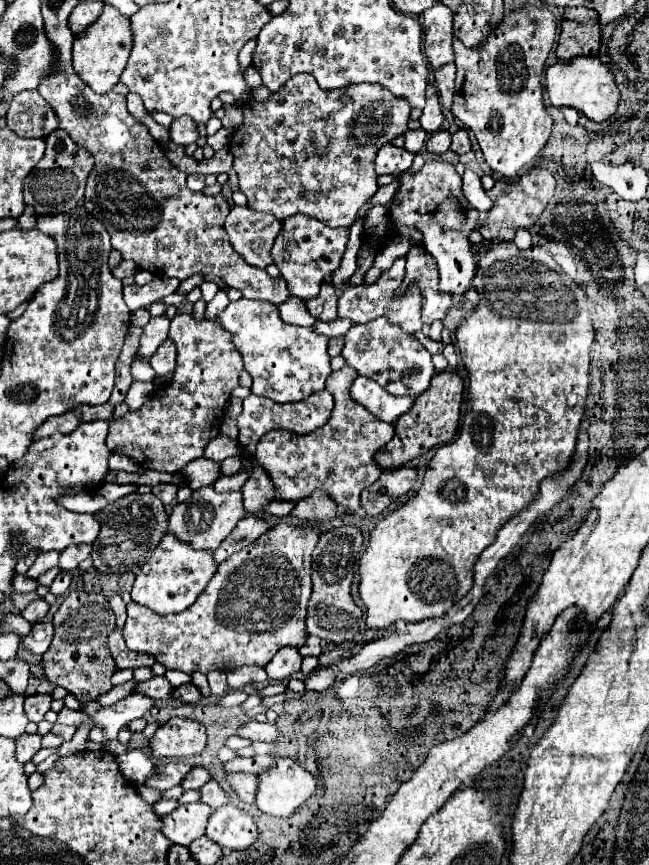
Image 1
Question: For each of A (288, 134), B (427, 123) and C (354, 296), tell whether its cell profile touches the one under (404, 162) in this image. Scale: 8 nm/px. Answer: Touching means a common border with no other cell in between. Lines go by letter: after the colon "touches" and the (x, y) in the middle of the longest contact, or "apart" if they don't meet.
A: touches (376, 155)
B: apart
C: apart

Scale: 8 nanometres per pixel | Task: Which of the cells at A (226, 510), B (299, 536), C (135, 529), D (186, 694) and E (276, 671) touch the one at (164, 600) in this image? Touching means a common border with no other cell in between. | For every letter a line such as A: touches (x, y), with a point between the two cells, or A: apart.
A: touches (189, 543)
B: touches (181, 610)
C: touches (154, 550)
D: apart
E: apart

